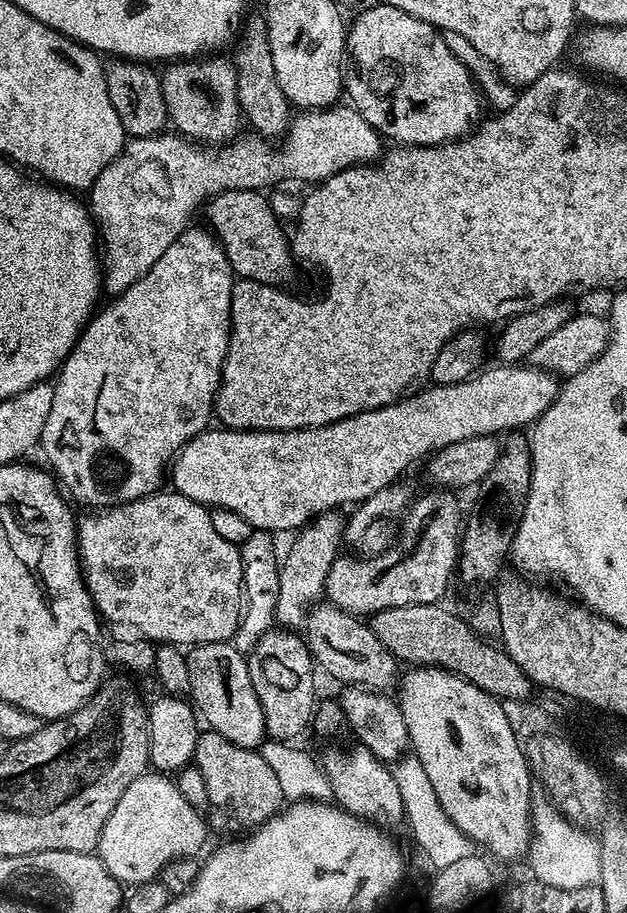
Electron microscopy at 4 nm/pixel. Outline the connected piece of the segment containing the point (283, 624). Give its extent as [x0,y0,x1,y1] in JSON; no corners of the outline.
[275,511,345,630]

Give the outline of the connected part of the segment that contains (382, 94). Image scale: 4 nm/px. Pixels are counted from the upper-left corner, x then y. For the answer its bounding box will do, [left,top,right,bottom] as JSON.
[346,2,482,148]

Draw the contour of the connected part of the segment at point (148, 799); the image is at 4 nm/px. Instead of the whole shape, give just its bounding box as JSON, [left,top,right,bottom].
[98,770,210,886]

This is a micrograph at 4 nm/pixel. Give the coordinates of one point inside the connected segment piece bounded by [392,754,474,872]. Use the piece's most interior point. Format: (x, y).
(439, 838)

